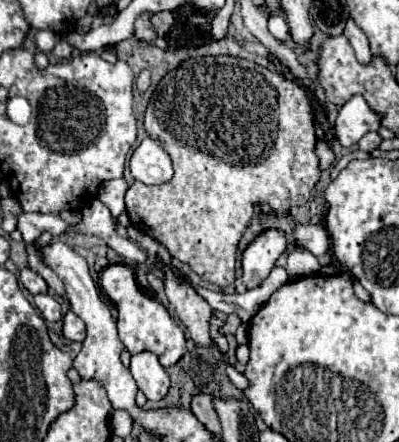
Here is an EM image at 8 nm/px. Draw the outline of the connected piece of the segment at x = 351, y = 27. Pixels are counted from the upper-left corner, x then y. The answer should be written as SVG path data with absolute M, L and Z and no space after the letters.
M348 18L348 22L346 22L344 36L350 40L350 44L352 44L352 48L354 48L356 56L358 56L358 60L360 60L362 64L370 62L370 58L372 58L372 52L370 52L370 48L368 48L366 34L360 30L360 26L358 26L358 24L356 24L352 18Z

